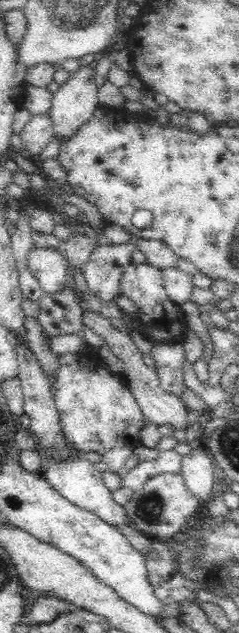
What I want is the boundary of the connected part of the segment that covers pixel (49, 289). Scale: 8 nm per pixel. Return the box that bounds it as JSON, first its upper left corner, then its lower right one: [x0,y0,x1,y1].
[26,247,66,293]

